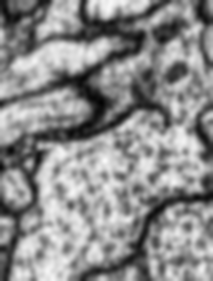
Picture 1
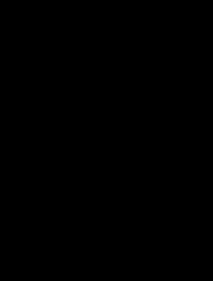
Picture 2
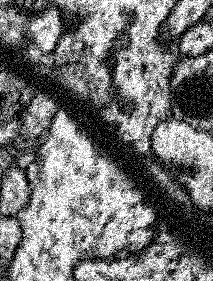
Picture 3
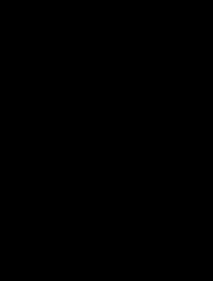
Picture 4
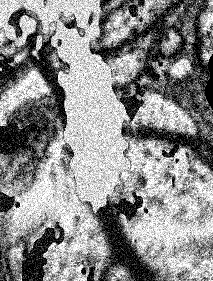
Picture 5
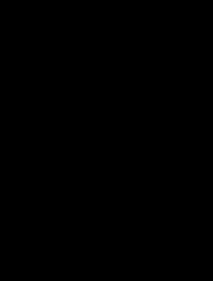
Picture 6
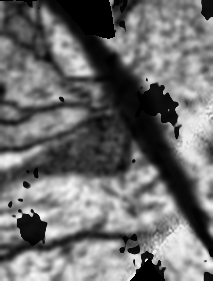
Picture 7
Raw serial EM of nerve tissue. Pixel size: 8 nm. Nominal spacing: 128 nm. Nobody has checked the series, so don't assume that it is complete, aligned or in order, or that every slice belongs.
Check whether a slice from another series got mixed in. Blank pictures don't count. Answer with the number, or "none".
7

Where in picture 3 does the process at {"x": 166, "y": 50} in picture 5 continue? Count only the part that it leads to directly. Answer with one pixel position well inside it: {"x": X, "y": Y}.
{"x": 204, "y": 36}

